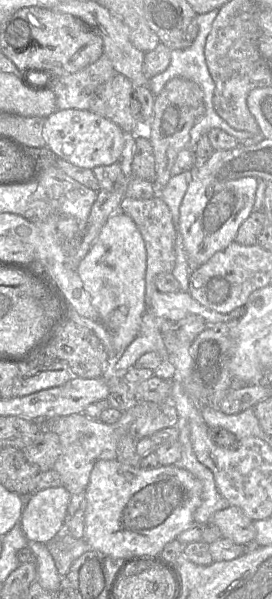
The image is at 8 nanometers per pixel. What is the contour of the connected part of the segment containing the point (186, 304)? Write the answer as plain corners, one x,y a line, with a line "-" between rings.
157,291
151,299
148,311
169,322
177,322
188,315
201,316
208,325
229,321
228,314
206,308
193,299
189,292
183,291
174,293

